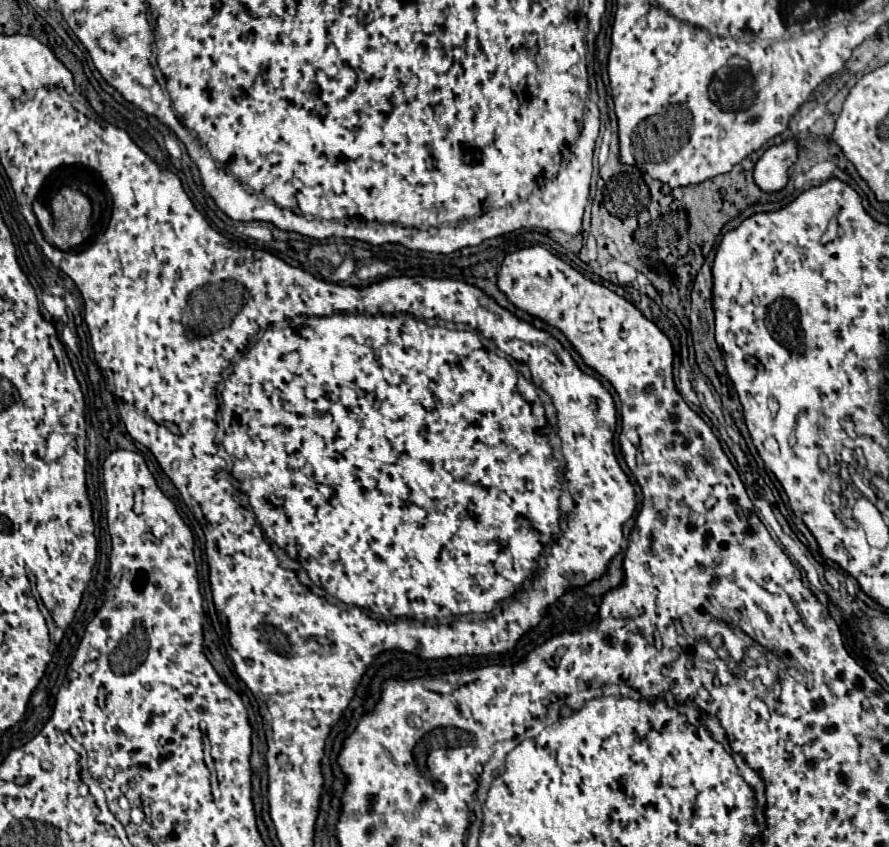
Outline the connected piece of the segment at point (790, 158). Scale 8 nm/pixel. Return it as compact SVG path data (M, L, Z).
M794 140L768 148L754 168L754 182L762 192L778 192L788 184L788 170L796 162L798 150Z

